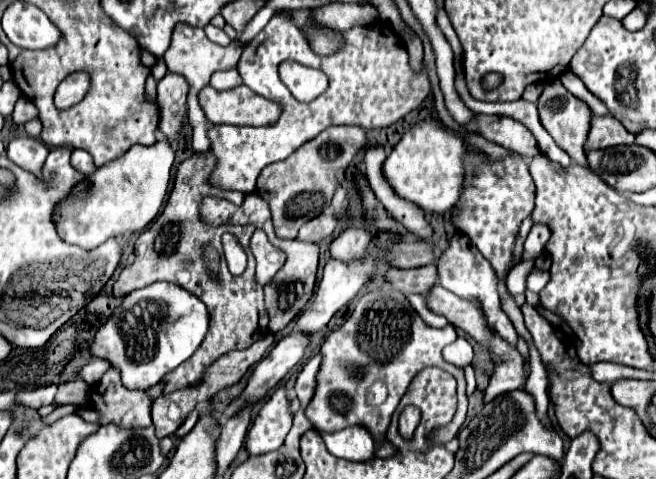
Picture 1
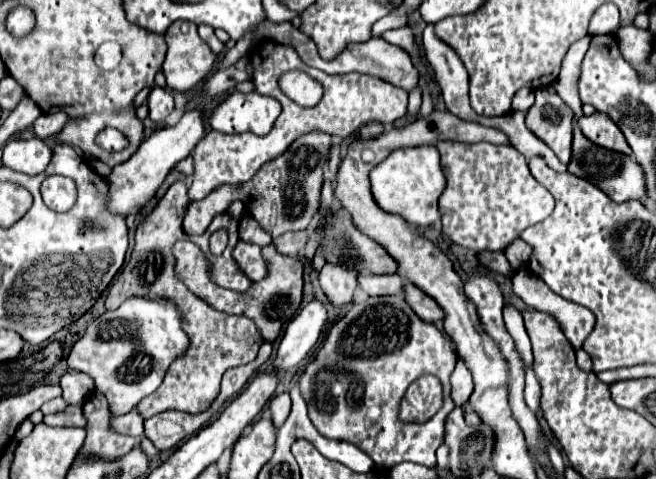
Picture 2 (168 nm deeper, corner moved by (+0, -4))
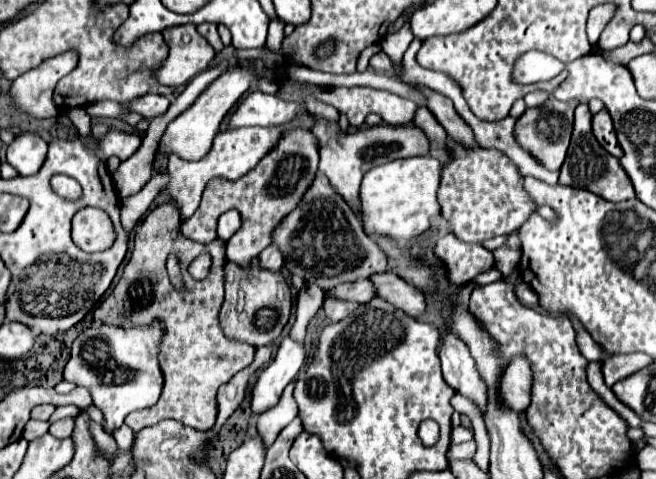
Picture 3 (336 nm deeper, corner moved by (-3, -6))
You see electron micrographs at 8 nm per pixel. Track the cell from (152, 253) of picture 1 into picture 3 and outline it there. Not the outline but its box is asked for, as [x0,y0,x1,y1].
[93,203,255,431]

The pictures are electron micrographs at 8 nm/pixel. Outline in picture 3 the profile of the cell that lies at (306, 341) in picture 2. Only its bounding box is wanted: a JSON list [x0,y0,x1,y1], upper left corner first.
[251,337,305,415]

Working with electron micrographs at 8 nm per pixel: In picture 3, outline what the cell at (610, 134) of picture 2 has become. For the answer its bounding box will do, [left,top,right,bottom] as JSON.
[593,109,623,157]

